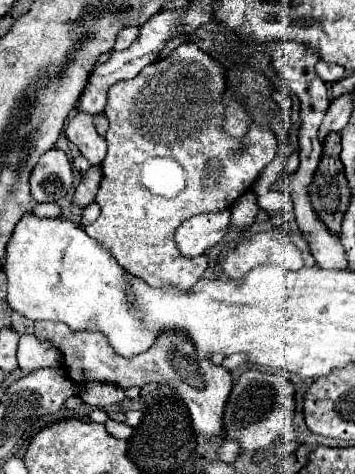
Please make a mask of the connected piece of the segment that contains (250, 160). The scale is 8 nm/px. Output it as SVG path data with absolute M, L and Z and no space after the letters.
M184 42L180 44L178 48L174 48L166 58L146 66L146 70L142 70L136 78L132 80L126 80L126 82L116 82L112 88L110 88L110 94L108 94L108 104L106 104L106 110L104 114L108 116L108 122L110 122L110 128L106 132L106 142L108 142L108 152L106 152L106 158L102 162L102 182L100 182L100 190L96 194L96 202L100 204L102 208L102 214L100 218L90 224L86 228L88 236L100 240L106 248L114 250L114 258L132 274L140 276L144 282L148 282L150 286L158 288L162 284L174 284L182 290L190 288L200 276L203 276L207 266L208 259L206 255L202 254L196 258L184 258L180 256L180 252L174 244L174 230L186 222L188 218L192 216L198 216L198 214L204 214L204 212L220 212L220 210L228 210L232 204L236 204L236 200L248 192L254 182L258 180L260 172L266 168L266 164L270 164L276 156L276 138L274 134L260 126L258 122L252 122L248 132L242 136L242 138L230 138L224 130L224 120L226 120L226 106L224 106L224 98L226 98L226 68L216 60L212 58L210 54L202 52L194 42Z

